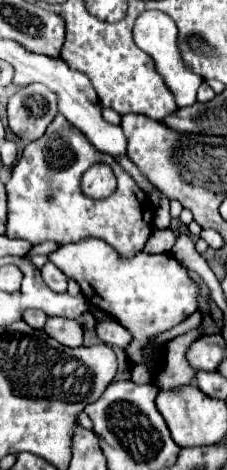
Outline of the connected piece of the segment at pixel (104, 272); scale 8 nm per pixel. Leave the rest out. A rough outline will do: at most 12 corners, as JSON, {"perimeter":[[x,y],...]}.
{"perimeter":[[85,238],[49,262],[91,306],[151,336],[197,310],[197,284],[173,254],[121,258]]}

